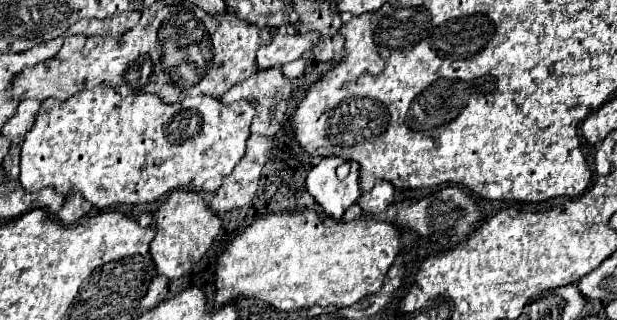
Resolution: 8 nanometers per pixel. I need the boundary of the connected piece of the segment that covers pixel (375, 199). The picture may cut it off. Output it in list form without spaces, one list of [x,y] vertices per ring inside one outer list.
[[[377,181],[375,187],[369,193],[363,193],[359,197],[359,205],[365,213],[377,215],[387,211],[389,205],[395,203],[395,189],[389,181]]]

